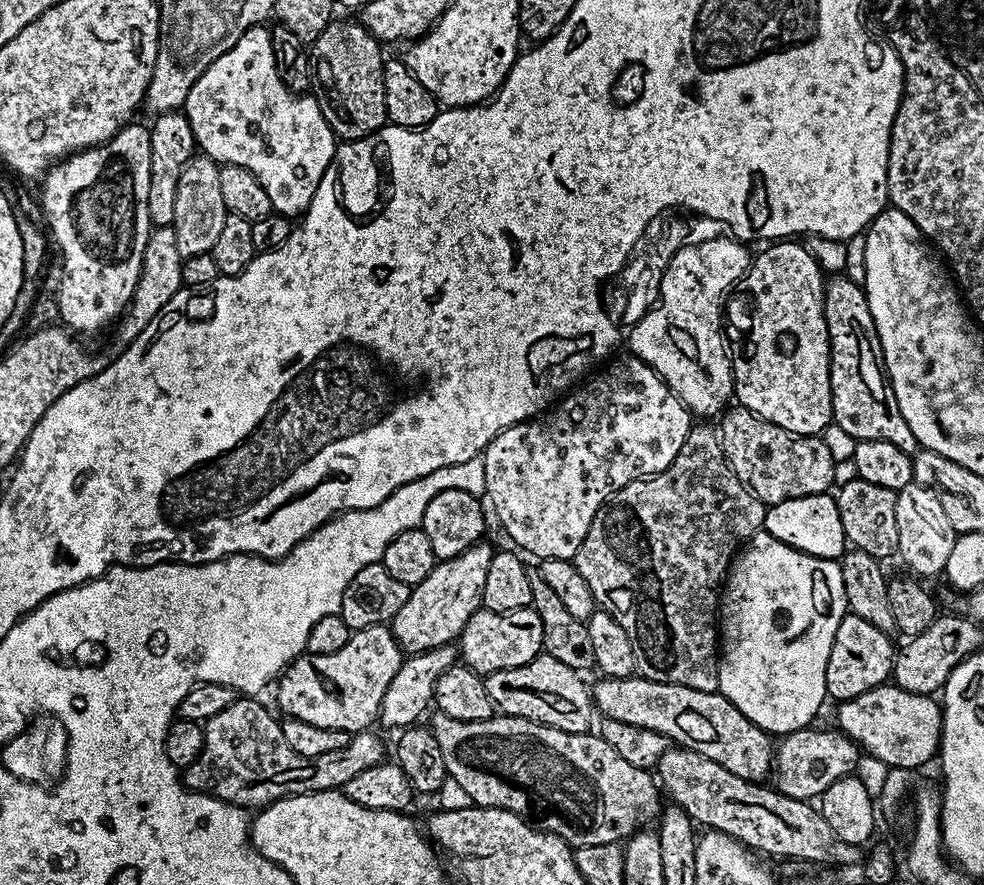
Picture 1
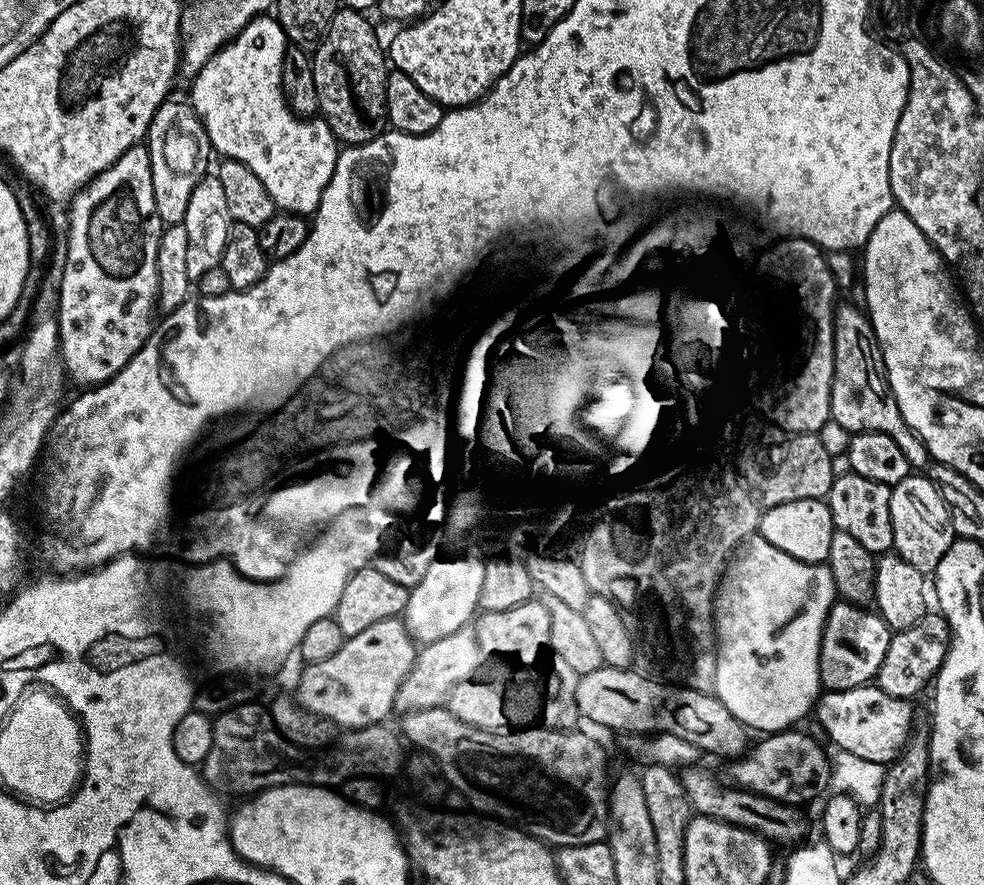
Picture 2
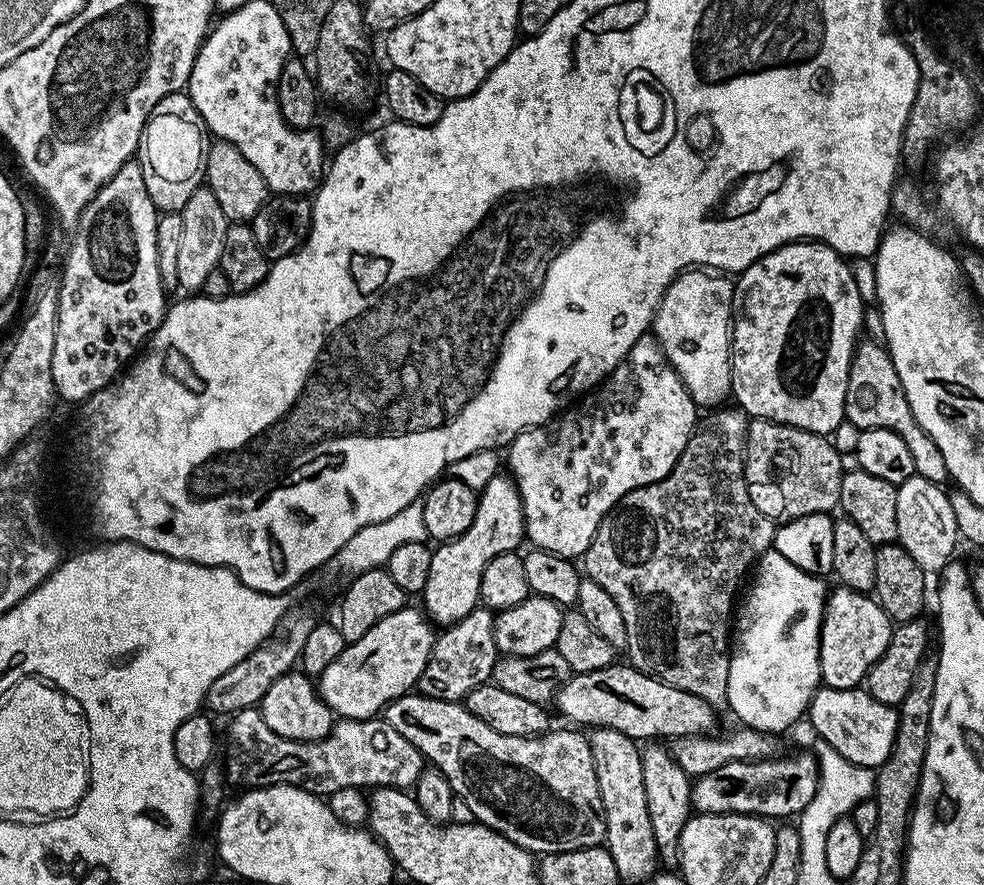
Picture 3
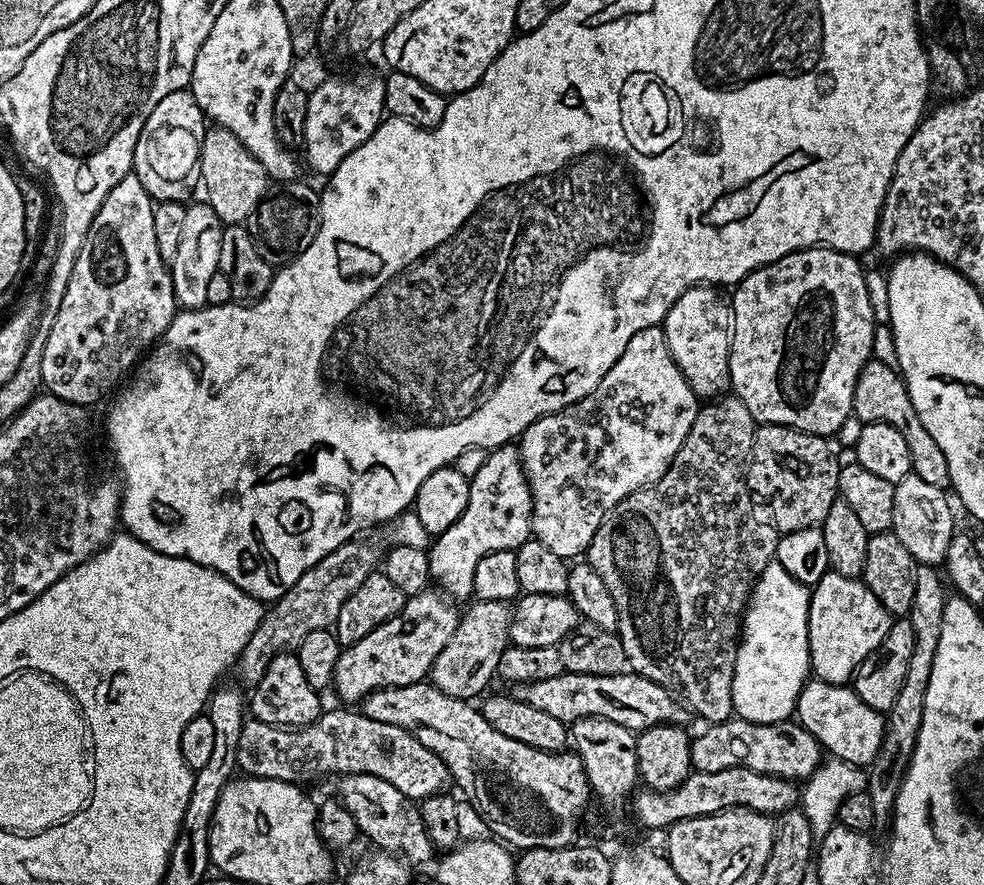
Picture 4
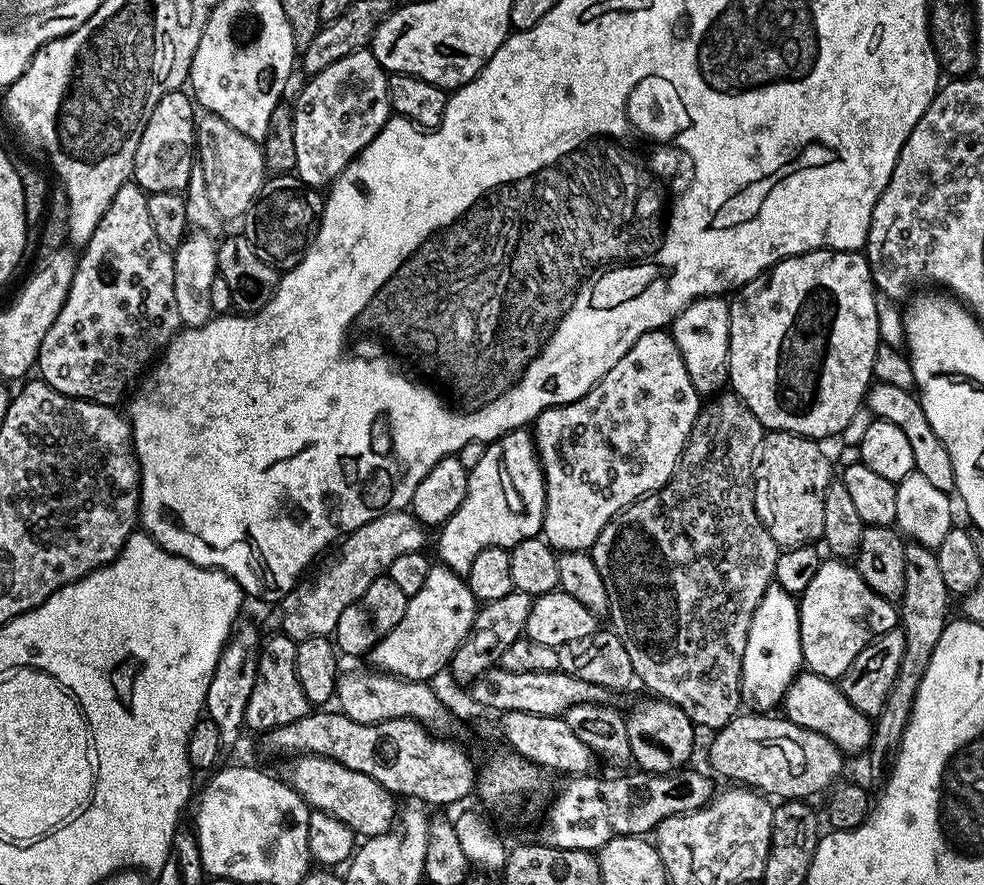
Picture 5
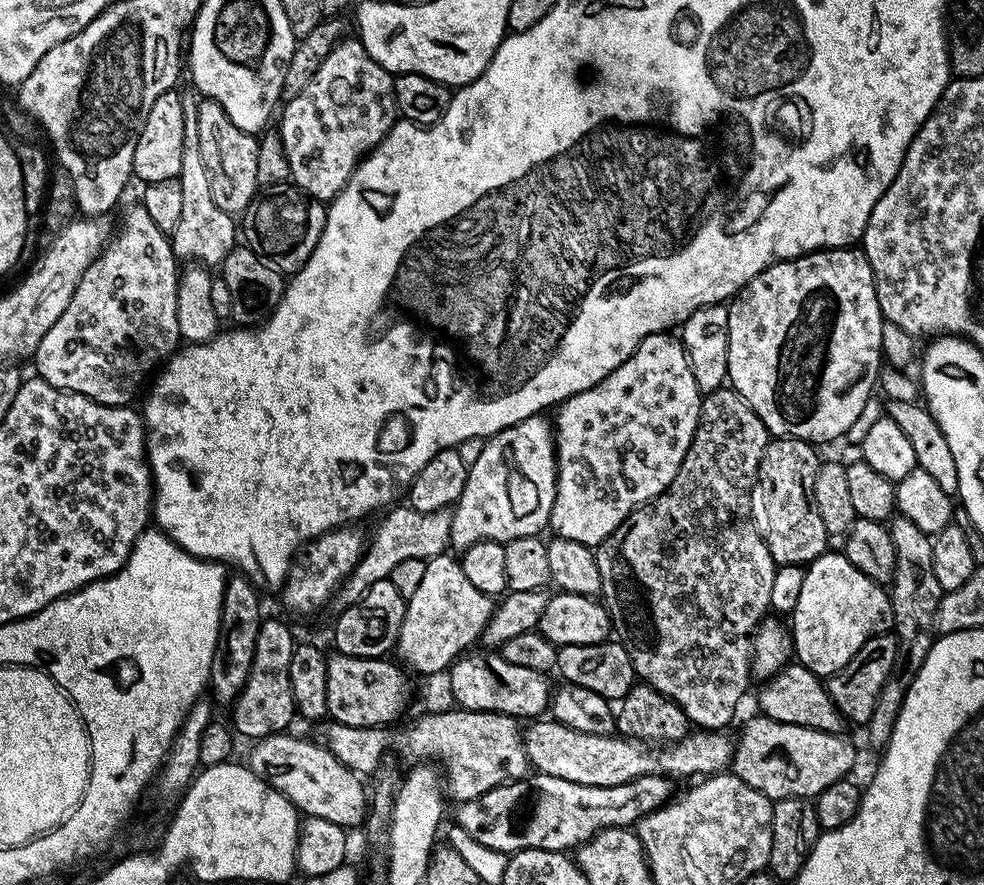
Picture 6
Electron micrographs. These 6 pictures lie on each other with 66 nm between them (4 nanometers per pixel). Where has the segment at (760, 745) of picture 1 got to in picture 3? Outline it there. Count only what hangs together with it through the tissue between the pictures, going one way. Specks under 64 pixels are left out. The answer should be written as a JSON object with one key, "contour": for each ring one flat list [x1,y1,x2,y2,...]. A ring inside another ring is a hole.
{"contour":[[613,662,609,668,603,668,602,670,594,670,593,672,578,672,569,675,568,681,561,686,560,691,556,693,554,697,554,704,560,707,560,712,568,720,573,720,573,725,584,726,580,724,588,724,589,729,594,728,613,728,618,730,622,734,626,734,630,739,637,742,648,742,653,738,664,738,660,736,668,736,667,738,675,738,677,736,702,736,713,731,712,728,716,724,716,716,718,716,717,709,712,708,702,698,698,698,694,694,690,694,686,690,678,690,674,686,664,684,661,680,657,680,655,676,647,676,645,672,640,672,637,668,629,666,627,663,620,664,620,662]]}

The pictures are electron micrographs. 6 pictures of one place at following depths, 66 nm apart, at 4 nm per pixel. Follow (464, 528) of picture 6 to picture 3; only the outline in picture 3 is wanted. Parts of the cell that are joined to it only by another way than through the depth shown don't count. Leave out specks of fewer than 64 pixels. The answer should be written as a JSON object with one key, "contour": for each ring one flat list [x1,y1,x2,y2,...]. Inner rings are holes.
{"contour":[[497,474,486,482,484,488,479,489,470,530,455,536,453,540,443,541,433,551,430,578,426,578,422,593,423,611,440,626,456,624,466,618,466,614,480,604,482,570,486,570,486,562,490,558,498,558,498,554,517,551,521,547,520,540,522,544,524,539,524,511,518,490,507,475]]}

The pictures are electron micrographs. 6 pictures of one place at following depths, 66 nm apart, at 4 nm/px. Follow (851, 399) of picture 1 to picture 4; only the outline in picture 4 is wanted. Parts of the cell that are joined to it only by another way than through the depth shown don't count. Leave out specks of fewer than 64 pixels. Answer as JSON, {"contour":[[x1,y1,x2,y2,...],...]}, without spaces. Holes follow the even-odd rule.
{"contour":[[877,358,869,359,864,369,858,374,858,382,854,388,853,413,865,424,889,424,899,430,906,438,906,446,910,446,910,454,914,465,914,475,922,478,922,482,930,482,930,486,941,490,951,489,950,466,946,466,946,454,942,454,942,446,930,438,930,430,922,424,922,418,914,410,914,402,910,402,908,387,904,378,891,363,883,364]]}

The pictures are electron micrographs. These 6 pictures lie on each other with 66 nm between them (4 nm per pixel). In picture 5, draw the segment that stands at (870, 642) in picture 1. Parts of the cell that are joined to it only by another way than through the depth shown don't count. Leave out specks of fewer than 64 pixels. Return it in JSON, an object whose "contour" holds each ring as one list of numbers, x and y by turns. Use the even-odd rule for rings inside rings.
{"contour":[[828,558,821,563,810,586,799,597,800,637,803,667,833,682,846,674,846,666,862,654,872,640,877,640,891,628,897,627,898,608,895,603,870,590,858,570,840,558]]}

